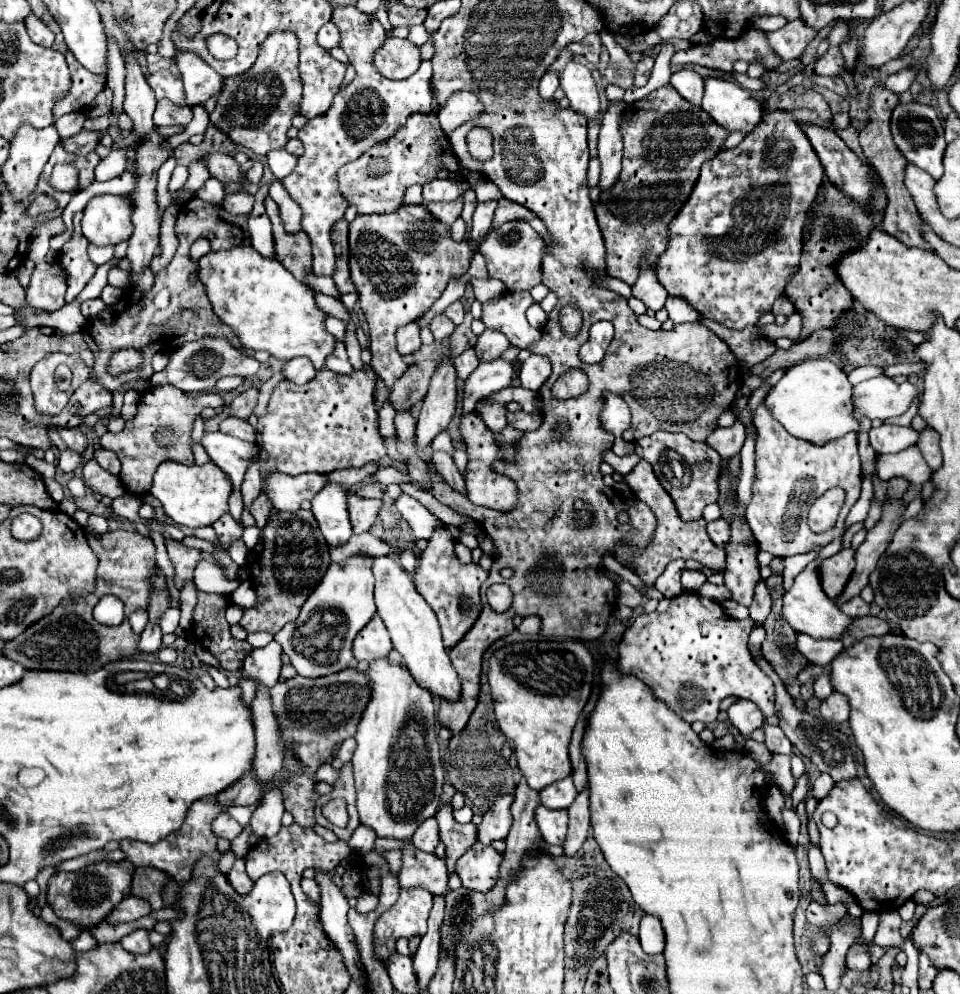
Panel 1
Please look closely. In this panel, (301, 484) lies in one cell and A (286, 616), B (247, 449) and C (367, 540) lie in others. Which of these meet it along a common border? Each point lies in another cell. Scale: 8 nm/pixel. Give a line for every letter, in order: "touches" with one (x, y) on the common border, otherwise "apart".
A: touches (289, 511)
B: apart
C: apart

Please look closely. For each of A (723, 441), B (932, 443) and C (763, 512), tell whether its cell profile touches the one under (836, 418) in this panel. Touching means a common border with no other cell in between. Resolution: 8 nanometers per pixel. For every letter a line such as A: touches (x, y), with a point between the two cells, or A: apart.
A: apart
B: apart
C: touches (798, 436)

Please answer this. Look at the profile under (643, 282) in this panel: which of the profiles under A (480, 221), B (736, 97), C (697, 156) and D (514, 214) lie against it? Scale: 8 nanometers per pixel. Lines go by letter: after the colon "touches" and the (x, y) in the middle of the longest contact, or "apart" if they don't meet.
A: apart
B: apart
C: touches (640, 264)
D: apart

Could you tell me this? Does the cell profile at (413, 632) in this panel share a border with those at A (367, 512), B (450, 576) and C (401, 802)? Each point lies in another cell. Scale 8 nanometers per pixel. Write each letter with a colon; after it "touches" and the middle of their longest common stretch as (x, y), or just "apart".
A: apart
B: touches (432, 609)
C: touches (415, 680)

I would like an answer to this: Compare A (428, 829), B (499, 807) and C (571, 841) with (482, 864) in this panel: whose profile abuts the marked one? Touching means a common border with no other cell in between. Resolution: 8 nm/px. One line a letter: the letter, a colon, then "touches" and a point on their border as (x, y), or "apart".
A: apart
B: touches (482, 844)
C: apart

